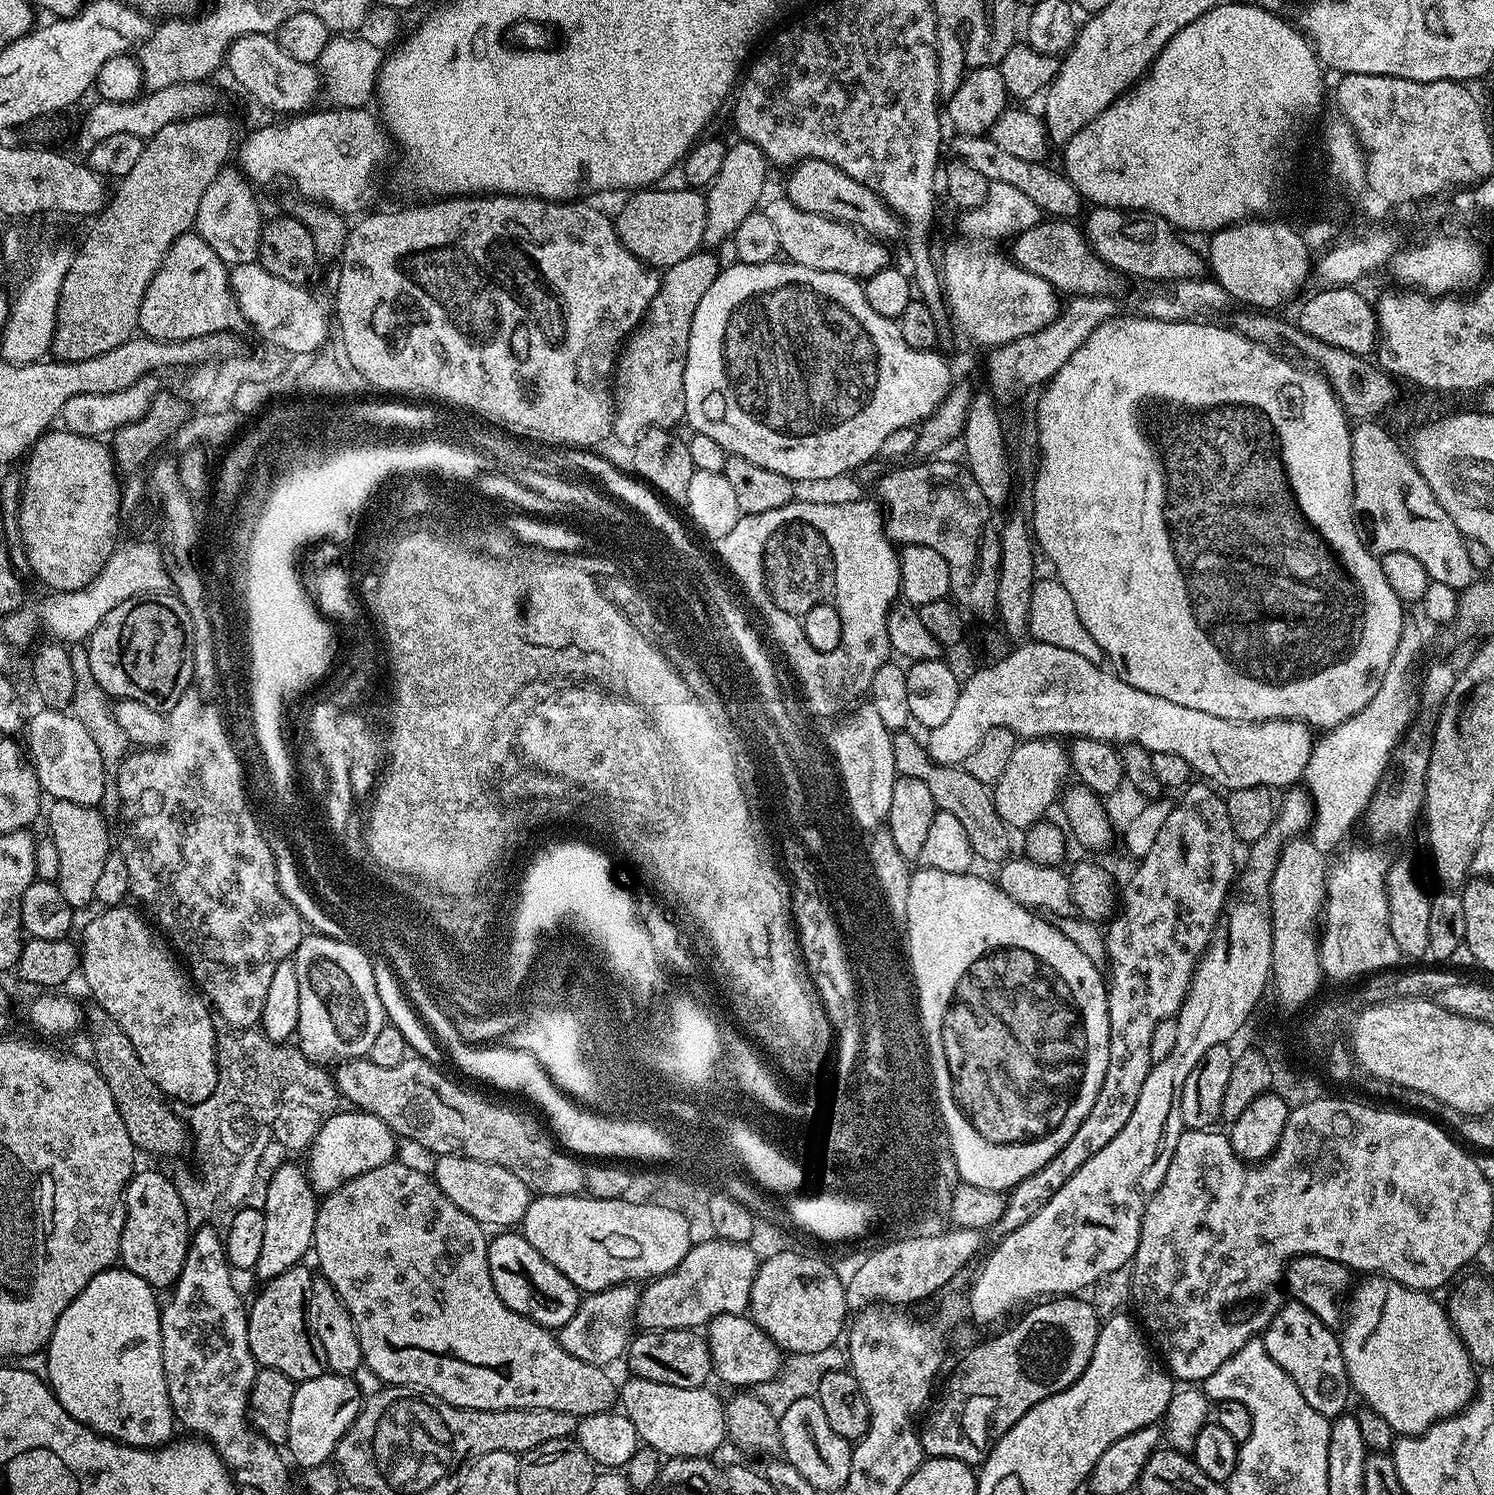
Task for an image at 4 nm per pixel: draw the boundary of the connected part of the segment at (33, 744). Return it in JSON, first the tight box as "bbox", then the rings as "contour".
{"bbox":[26,707,106,807],"contour":[[[37,707],[36,713],[26,720],[28,744],[26,752],[30,757],[41,789],[49,792],[52,800],[78,802],[78,806],[97,807],[103,801],[106,774],[102,766],[102,754],[94,738],[90,738],[90,730],[82,726],[77,716],[71,711],[58,708]]]}

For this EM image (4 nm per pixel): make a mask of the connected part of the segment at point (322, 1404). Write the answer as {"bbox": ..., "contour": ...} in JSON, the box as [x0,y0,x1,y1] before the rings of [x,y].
{"bbox":[286,1371,361,1469],"contour":[[[325,1371],[318,1378],[299,1381],[294,1390],[294,1402],[290,1405],[290,1434],[286,1445],[291,1463],[300,1464],[301,1469],[329,1463],[336,1455],[342,1434],[350,1430],[361,1407],[360,1388],[352,1376],[337,1376],[335,1372]]]}

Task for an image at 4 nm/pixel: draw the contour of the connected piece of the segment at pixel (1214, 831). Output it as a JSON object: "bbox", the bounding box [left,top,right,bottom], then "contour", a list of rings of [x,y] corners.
{"bbox":[997,783,1238,1235],"contour":[[[1189,783],[1183,789],[1184,797],[1177,799],[1170,816],[1163,823],[1154,846],[1136,864],[1136,873],[1122,888],[1122,903],[1107,925],[1104,937],[1108,951],[1106,987],[1110,1022],[1110,1062],[1106,1062],[1106,1078],[1102,1078],[1102,1086],[1098,1090],[1098,1098],[1094,1098],[1094,1106],[1090,1106],[1090,1114],[1086,1114],[1082,1126],[1074,1130],[1074,1138],[1070,1138],[1070,1142],[1066,1142],[1066,1146],[1062,1146],[1062,1150],[1058,1150],[1058,1154],[1054,1154],[1054,1158],[1042,1166],[1042,1170],[1030,1174],[1030,1178],[1009,1191],[1004,1212],[997,1224],[997,1229],[1005,1235],[1038,1214],[1038,1210],[1042,1210],[1042,1206],[1046,1206],[1050,1198],[1054,1198],[1054,1194],[1058,1194],[1058,1190],[1062,1190],[1062,1186],[1066,1186],[1066,1182],[1070,1182],[1070,1178],[1082,1170],[1085,1162],[1090,1162],[1090,1158],[1094,1158],[1094,1154],[1098,1154],[1106,1142],[1118,1135],[1118,1130],[1130,1122],[1130,1114],[1134,1114],[1138,1094],[1142,1094],[1142,1082],[1146,1082],[1146,1074],[1150,1074],[1154,1063],[1150,1058],[1150,1038],[1154,1035],[1154,1026],[1163,1020],[1173,1019],[1179,1013],[1192,976],[1196,973],[1196,965],[1212,943],[1213,935],[1221,923],[1230,896],[1228,887],[1234,884],[1234,873],[1238,868],[1238,841],[1230,826],[1227,799],[1219,794],[1211,783]]]}

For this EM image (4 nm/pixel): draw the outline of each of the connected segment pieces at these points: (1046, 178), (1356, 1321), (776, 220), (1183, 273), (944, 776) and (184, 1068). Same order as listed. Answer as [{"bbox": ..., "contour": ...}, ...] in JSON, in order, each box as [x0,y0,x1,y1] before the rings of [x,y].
[{"bbox":[952,135,1081,218],"contour":[[[957,135],[955,139],[952,148],[959,159],[967,162],[974,170],[978,170],[978,174],[982,174],[990,182],[993,180],[1006,182],[1017,190],[1022,190],[1022,194],[1026,194],[1026,198],[1030,198],[1030,202],[1034,202],[1041,213],[1052,218],[1076,218],[1076,215],[1077,217],[1081,215],[1080,191],[1068,181],[1063,171],[1056,169],[1055,172],[1054,169],[1047,168],[1047,163],[1044,162],[1026,162],[1022,158],[1014,158],[1014,154],[1006,154],[1006,150],[998,150],[998,146],[994,146],[994,142],[987,135]]]},{"bbox":[1339,1274,1478,1436],"contour":[[[1368,1274],[1361,1280],[1364,1281],[1361,1284],[1359,1281],[1351,1289],[1350,1299],[1346,1304],[1346,1319],[1342,1324],[1344,1332],[1339,1333],[1340,1349],[1342,1350],[1342,1358],[1346,1362],[1348,1381],[1352,1383],[1352,1392],[1355,1395],[1360,1395],[1367,1407],[1372,1408],[1377,1414],[1381,1415],[1396,1434],[1400,1436],[1420,1436],[1432,1424],[1437,1424],[1440,1420],[1455,1416],[1472,1400],[1472,1397],[1476,1394],[1476,1385],[1478,1383],[1477,1369],[1474,1367],[1472,1359],[1468,1357],[1468,1351],[1465,1350],[1463,1342],[1458,1338],[1458,1334],[1452,1329],[1452,1321],[1448,1318],[1445,1305],[1441,1301],[1439,1304],[1434,1298],[1435,1295],[1419,1292],[1413,1288],[1403,1288],[1398,1282],[1389,1280],[1387,1276]]]},{"bbox":[762,198,889,278],"contour":[[[786,198],[770,200],[763,205],[762,210],[778,233],[781,253],[791,263],[810,266],[810,270],[846,274],[857,278],[873,276],[878,274],[878,270],[889,267],[888,252],[884,249],[887,247],[881,241],[865,236],[863,232],[851,228],[849,224],[843,224],[841,220],[831,220],[813,212],[798,210],[798,206],[794,206]]]},{"bbox":[1082,207,1206,282],"contour":[[[1093,207],[1091,209],[1092,213],[1088,217],[1085,215],[1082,220],[1082,231],[1085,239],[1088,240],[1088,244],[1092,248],[1092,253],[1095,254],[1098,258],[1102,258],[1102,262],[1106,262],[1108,267],[1111,268],[1114,272],[1118,274],[1123,274],[1125,272],[1128,276],[1137,276],[1140,280],[1160,280],[1156,282],[1175,282],[1178,280],[1198,280],[1205,275],[1206,272],[1206,260],[1203,255],[1200,256],[1187,244],[1186,241],[1180,240],[1181,236],[1177,229],[1173,228],[1172,223],[1169,222],[1166,218],[1162,218],[1158,214],[1153,212],[1147,212],[1146,210],[1138,210],[1137,208],[1098,208]]]},{"bbox":[892,730,1012,866],"contour":[[[903,730],[893,735],[892,749],[897,775],[921,779],[926,783],[930,794],[933,795],[937,811],[953,814],[954,818],[957,818],[958,822],[965,827],[973,855],[979,861],[982,859],[996,866],[1009,859],[1010,835],[1012,834],[1008,825],[1002,822],[987,785],[980,782],[978,778],[974,778],[962,766],[933,763],[925,745]]]},{"bbox":[78,907,218,1106],"contour":[[[105,907],[85,926],[84,941],[78,944],[79,971],[82,976],[84,972],[84,984],[92,991],[96,999],[93,1001],[106,1010],[106,1014],[110,1014],[110,1018],[122,1026],[126,1038],[134,1042],[134,1050],[138,1050],[138,1058],[142,1058],[142,1066],[146,1066],[146,1074],[150,1074],[154,1086],[158,1086],[165,1097],[173,1101],[181,1100],[185,1106],[201,1104],[210,1098],[210,1094],[214,1094],[214,1086],[218,1082],[217,1021],[167,939],[135,907],[128,907]]]}]

